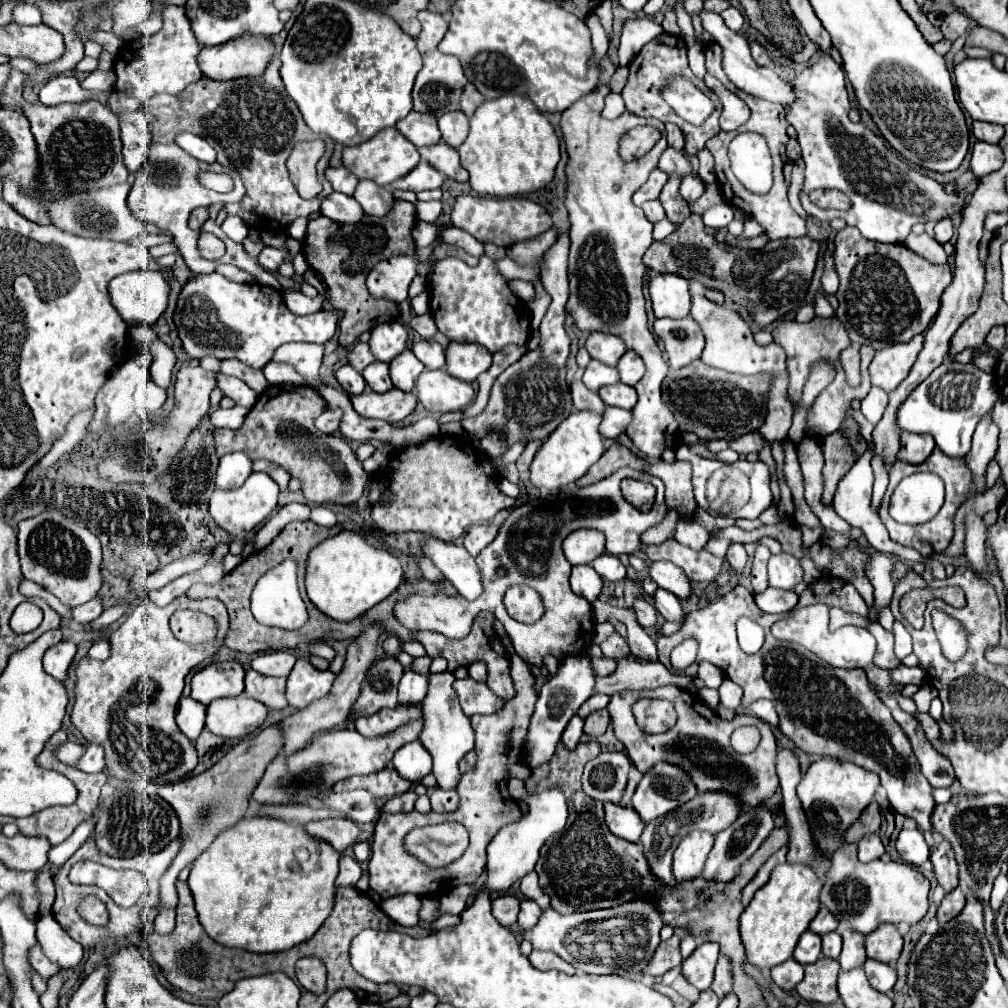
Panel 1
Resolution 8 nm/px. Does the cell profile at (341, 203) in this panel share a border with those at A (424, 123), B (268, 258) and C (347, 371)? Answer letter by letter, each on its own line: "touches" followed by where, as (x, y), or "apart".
A: apart
B: apart
C: apart

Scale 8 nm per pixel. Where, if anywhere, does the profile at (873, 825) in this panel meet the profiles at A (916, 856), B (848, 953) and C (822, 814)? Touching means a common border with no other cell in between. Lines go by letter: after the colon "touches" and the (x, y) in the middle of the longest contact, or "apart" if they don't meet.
A: apart
B: apart
C: touches (856, 820)

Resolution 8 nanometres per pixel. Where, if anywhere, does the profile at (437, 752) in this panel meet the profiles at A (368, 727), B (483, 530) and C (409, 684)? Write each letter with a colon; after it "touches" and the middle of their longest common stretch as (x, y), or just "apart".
A: touches (422, 708)
B: apart
C: touches (427, 688)

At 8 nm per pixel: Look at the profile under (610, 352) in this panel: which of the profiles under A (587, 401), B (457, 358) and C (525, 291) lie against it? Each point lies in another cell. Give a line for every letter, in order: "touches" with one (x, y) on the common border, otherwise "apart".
A: apart
B: apart
C: apart

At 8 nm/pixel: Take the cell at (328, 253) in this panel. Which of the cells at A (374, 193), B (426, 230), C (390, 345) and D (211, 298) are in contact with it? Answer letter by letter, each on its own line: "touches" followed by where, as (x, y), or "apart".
A: touches (379, 215)
B: touches (412, 234)
C: touches (382, 323)
D: touches (337, 323)

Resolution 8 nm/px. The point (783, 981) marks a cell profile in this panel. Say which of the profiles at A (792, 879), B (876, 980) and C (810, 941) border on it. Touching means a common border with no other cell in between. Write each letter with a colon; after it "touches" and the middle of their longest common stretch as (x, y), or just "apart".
A: touches (779, 964)
B: apart
C: touches (798, 961)

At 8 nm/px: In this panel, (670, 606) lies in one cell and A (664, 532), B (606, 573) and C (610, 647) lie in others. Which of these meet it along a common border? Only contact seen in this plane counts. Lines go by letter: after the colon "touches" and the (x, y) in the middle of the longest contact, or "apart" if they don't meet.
A: apart
B: apart
C: apart

